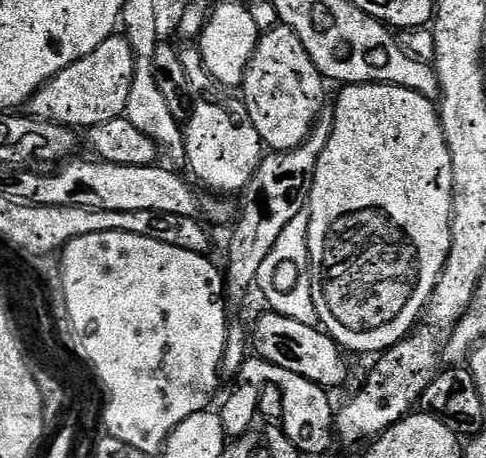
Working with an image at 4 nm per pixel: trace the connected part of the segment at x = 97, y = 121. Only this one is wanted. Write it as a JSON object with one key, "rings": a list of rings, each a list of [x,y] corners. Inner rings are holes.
{"rings":[[[112,34],[93,50],[93,54],[85,54],[85,58],[73,62],[52,80],[46,80],[27,101],[26,111],[50,124],[63,124],[72,130],[86,130],[101,126],[101,122],[113,122],[113,118],[126,113],[134,73],[133,48],[126,35]]]}

